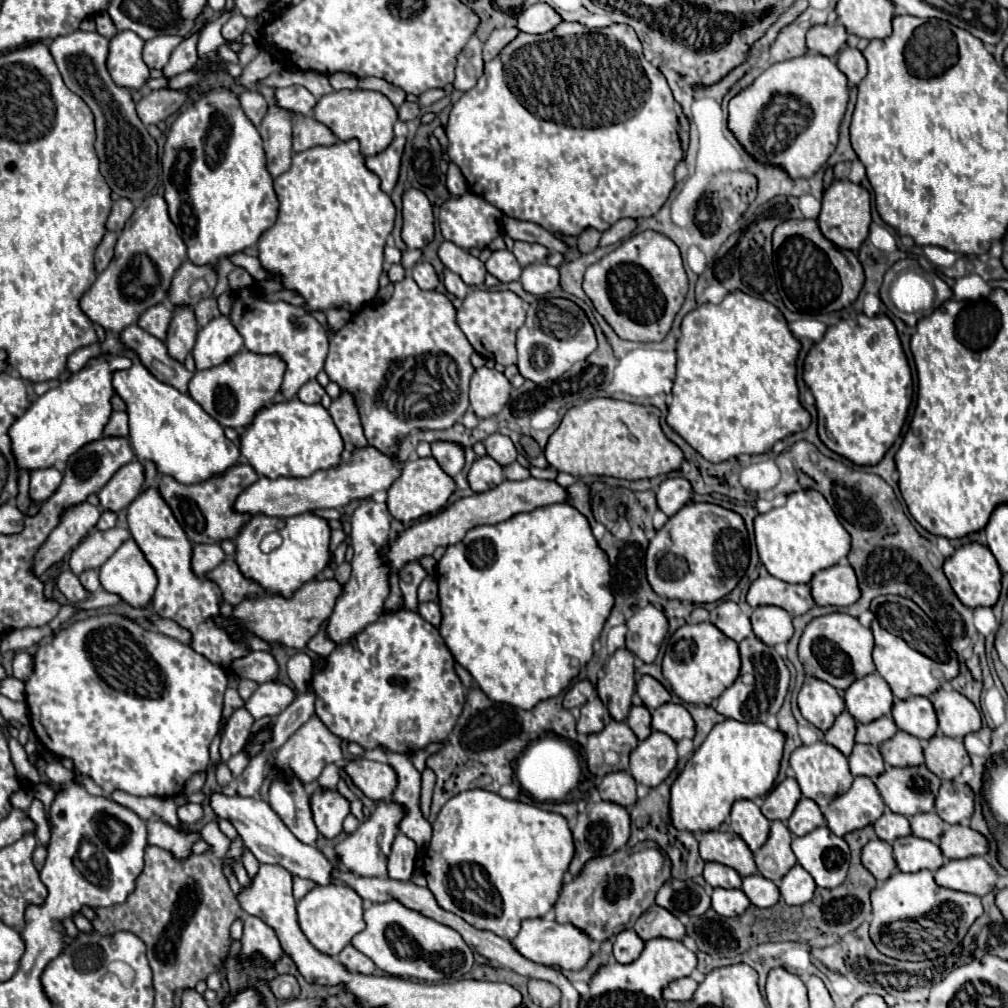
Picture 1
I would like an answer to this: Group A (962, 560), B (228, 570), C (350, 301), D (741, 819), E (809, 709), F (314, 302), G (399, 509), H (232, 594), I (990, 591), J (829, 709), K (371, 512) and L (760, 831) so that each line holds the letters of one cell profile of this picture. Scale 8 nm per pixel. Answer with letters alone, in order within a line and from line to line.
A I
B H
C F
D L
E J
G
K

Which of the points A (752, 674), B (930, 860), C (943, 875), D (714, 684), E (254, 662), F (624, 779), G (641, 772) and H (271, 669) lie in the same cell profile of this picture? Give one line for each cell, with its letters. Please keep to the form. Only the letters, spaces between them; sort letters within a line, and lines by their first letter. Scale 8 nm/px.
A
B
C
D
E H
F
G

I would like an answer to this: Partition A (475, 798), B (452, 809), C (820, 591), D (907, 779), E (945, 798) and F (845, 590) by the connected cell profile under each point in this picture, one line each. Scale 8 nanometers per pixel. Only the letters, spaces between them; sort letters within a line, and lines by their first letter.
A B
C F
D
E

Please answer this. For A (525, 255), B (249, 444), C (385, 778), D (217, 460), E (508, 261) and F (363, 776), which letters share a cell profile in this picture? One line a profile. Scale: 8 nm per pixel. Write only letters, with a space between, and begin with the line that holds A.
A
B
C F
D
E

